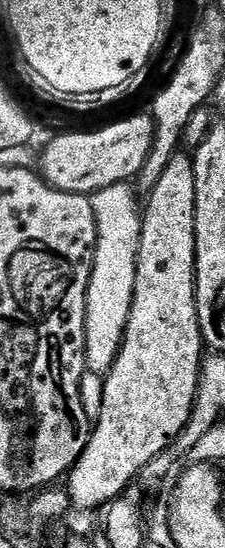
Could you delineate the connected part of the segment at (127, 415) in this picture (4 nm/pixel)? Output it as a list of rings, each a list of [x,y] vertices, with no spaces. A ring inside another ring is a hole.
[[[179,151],[144,201],[136,283],[126,334],[118,358],[114,360],[110,372],[105,374],[102,406],[92,425],[90,442],[68,474],[70,504],[75,510],[101,510],[109,506],[125,489],[131,488],[133,481],[130,480],[133,477],[135,480],[142,469],[156,459],[156,455],[173,445],[194,410],[198,374],[204,360],[202,349],[202,328],[196,307],[196,175],[193,156],[189,152]]]

